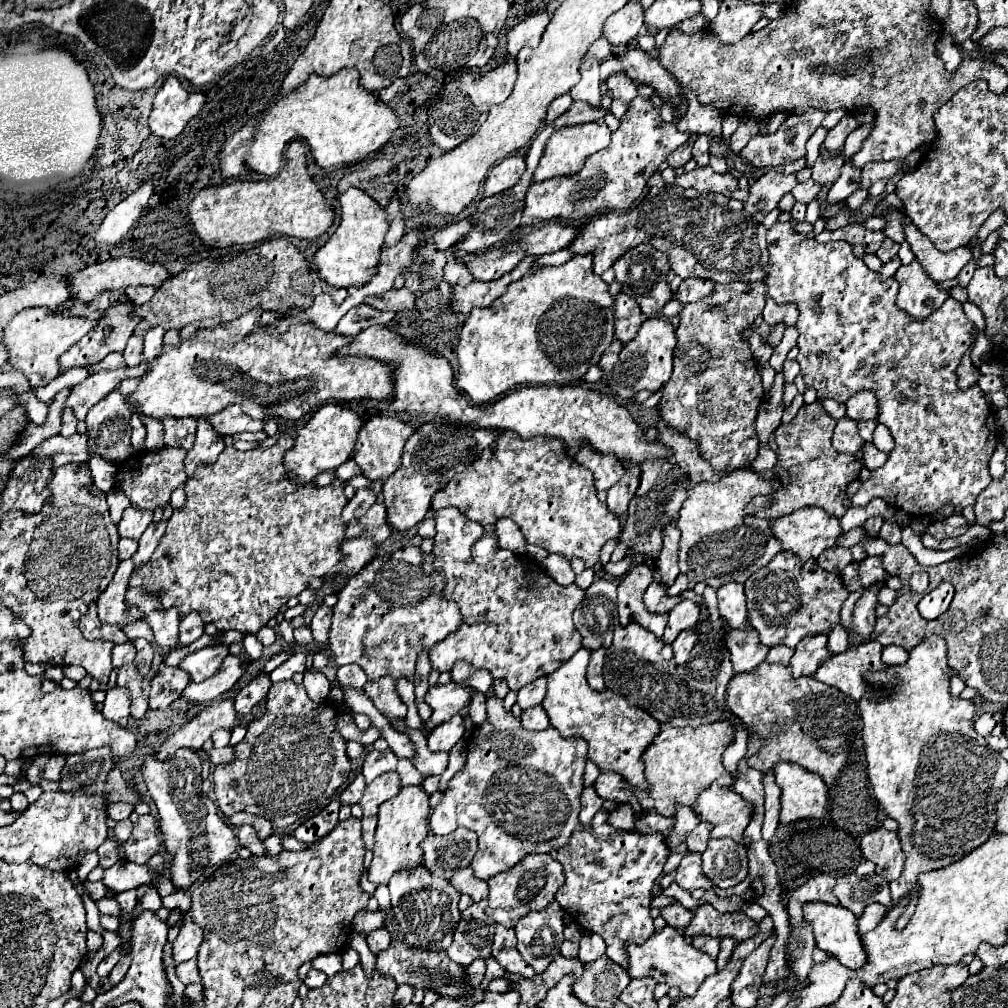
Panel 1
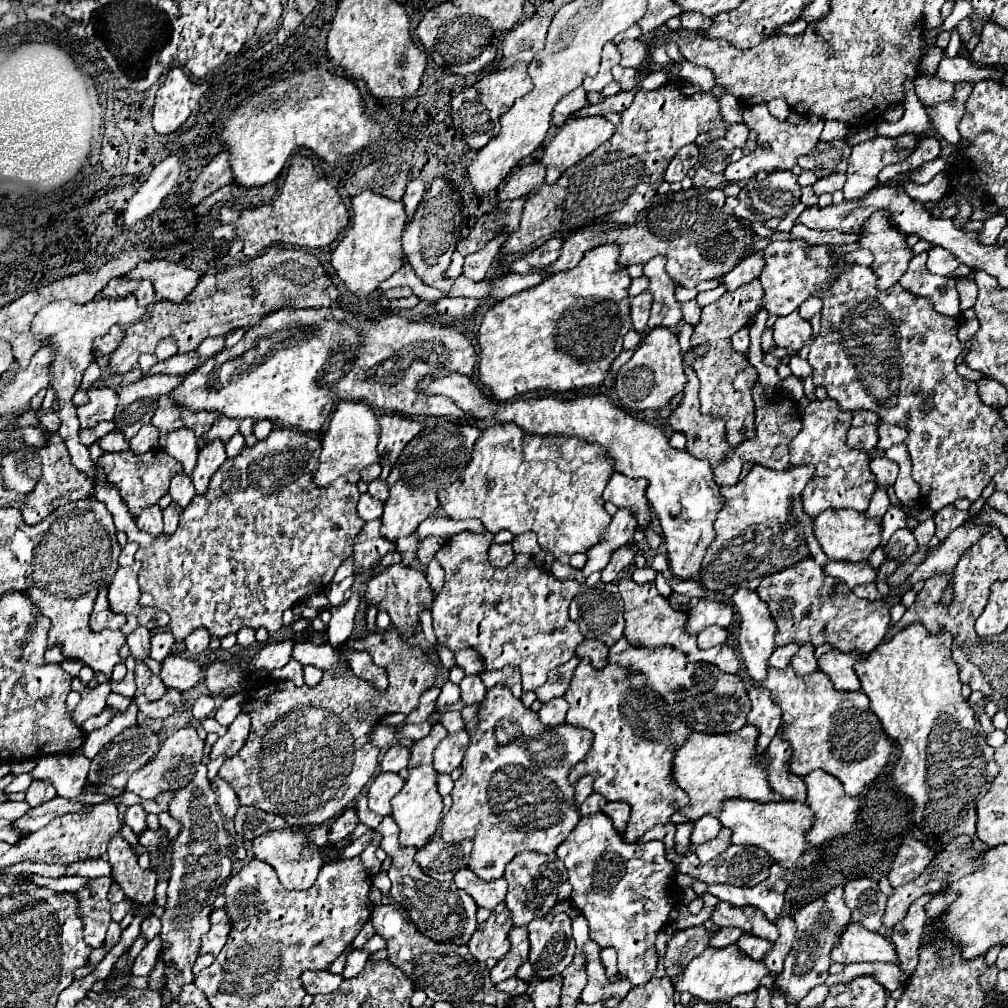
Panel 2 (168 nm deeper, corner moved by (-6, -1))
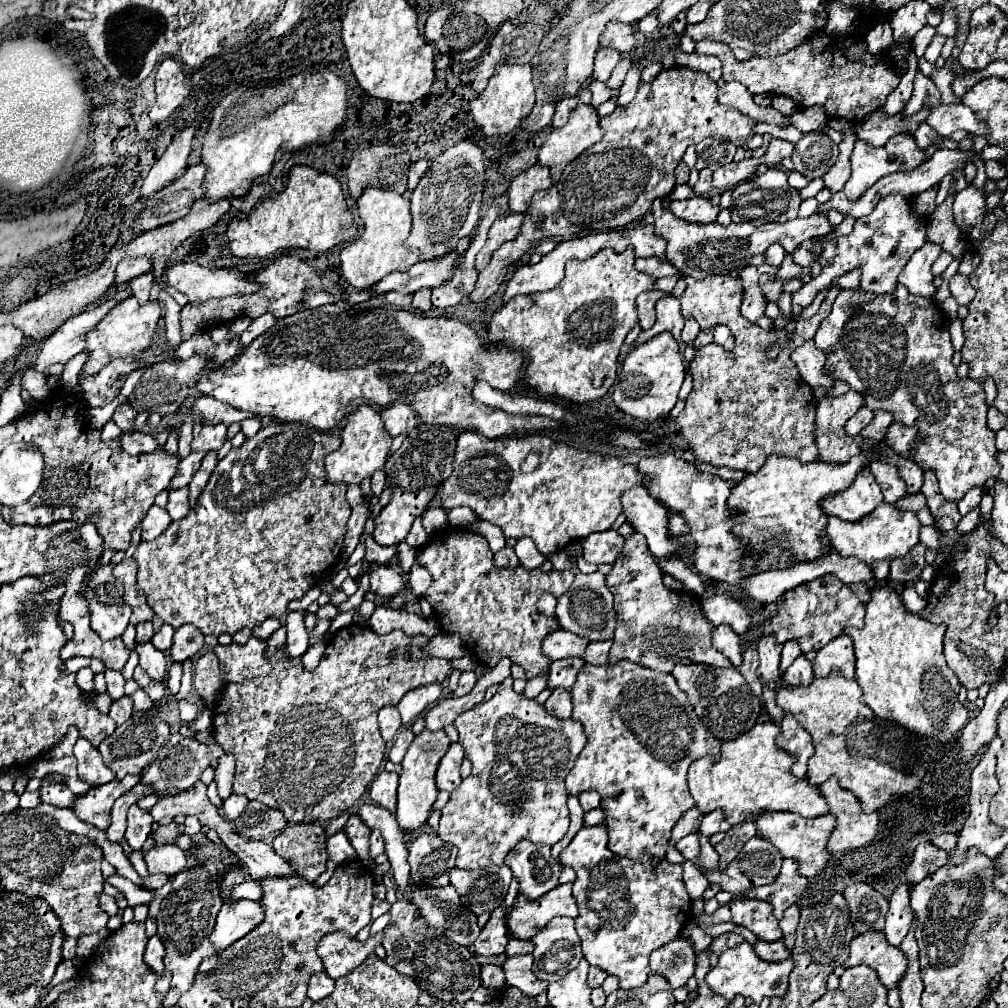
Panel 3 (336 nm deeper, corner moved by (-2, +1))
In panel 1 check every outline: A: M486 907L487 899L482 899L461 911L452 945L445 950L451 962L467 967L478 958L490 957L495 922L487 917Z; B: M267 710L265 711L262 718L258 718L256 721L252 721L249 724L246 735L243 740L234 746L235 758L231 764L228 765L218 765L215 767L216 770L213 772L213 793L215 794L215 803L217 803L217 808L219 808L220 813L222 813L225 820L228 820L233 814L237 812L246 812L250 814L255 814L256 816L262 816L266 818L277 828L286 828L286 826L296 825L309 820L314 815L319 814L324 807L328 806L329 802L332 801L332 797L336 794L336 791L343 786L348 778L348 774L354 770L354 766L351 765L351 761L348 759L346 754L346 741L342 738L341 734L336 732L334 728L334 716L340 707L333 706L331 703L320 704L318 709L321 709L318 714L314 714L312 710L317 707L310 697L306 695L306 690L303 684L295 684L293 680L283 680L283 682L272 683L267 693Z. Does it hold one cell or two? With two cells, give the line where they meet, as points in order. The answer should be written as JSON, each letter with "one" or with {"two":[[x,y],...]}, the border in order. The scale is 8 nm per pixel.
{"A":"one","B":"one"}

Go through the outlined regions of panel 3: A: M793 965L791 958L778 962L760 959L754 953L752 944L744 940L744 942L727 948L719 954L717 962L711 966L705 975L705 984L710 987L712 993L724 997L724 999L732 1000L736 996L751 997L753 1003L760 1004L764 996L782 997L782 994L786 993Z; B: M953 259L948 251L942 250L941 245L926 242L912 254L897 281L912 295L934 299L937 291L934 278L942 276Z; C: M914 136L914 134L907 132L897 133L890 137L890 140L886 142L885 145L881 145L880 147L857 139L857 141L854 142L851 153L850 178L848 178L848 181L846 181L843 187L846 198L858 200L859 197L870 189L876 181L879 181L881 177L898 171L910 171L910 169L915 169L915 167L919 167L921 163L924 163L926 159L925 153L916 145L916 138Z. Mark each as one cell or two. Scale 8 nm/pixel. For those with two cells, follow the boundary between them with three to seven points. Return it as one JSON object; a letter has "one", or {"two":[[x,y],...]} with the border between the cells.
{"A":"one","B":{"two":[[943,250],[931,264],[930,271],[934,276]]},"C":"one"}

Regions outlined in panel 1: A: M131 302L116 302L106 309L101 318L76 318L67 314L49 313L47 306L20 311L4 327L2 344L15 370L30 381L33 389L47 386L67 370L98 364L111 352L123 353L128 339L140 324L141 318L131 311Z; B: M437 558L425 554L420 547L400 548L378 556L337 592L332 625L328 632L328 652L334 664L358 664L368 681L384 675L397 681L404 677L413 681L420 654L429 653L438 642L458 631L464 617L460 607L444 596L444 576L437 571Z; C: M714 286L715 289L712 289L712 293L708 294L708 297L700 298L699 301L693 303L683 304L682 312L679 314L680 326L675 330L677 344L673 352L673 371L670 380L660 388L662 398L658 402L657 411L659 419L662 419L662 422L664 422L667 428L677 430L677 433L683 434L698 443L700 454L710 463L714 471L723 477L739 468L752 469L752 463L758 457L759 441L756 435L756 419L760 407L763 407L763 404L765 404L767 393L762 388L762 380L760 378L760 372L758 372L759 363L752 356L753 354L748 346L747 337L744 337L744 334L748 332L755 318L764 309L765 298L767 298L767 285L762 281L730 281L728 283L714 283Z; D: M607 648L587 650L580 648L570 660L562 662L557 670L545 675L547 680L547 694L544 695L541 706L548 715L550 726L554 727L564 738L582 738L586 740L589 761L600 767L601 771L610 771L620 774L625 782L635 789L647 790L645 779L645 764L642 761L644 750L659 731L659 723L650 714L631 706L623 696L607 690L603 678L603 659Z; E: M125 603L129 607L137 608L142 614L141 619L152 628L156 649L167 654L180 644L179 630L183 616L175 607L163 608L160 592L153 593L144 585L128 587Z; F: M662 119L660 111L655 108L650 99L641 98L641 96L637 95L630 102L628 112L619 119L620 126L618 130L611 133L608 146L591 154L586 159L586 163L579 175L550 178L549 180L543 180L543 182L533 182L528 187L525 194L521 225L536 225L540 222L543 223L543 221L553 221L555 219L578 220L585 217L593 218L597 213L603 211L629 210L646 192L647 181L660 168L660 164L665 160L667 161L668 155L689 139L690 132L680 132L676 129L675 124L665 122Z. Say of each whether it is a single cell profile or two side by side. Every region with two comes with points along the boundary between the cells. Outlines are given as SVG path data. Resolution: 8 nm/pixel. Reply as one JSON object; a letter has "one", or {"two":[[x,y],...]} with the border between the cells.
{"A":{"two":[[98,320],[81,338],[58,357],[59,375]]},"B":"one","C":"one","D":{"two":[[592,651],[586,669],[586,679],[593,689],[598,691],[606,690]]},"E":"one","F":"one"}

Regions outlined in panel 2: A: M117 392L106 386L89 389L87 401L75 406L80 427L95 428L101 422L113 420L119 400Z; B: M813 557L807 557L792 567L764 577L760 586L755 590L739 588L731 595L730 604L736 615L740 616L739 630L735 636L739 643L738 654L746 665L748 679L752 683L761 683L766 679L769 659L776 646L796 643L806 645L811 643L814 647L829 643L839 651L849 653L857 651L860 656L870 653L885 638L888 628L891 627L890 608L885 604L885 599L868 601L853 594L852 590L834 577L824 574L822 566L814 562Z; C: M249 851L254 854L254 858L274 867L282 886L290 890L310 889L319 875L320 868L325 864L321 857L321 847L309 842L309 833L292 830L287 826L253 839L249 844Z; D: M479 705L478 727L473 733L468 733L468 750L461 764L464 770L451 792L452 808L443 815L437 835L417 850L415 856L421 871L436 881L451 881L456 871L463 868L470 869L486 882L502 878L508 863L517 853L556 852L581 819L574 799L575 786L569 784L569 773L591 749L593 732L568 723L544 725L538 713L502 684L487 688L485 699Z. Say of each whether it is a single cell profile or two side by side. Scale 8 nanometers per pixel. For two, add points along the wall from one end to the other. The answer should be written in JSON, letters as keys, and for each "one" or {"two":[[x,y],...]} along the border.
{"A":"one","B":{"two":[[755,590],[776,623],[777,628],[774,641],[777,645]]},"C":"one","D":{"two":[[437,833],[445,842],[457,843],[463,839],[472,842],[467,867]]}}

